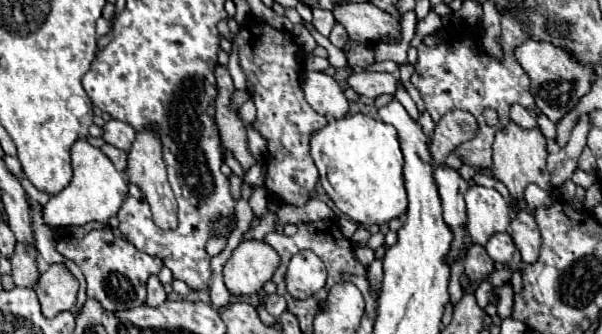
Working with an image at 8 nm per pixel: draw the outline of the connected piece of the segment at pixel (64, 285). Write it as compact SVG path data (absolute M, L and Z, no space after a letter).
M53 264L45 274L39 276L35 292L41 304L43 316L53 318L75 306L79 282L63 264Z

